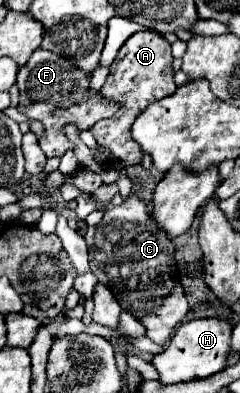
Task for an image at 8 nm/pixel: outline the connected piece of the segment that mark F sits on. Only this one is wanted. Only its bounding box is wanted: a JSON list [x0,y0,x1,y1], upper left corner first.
[18,48,118,158]

